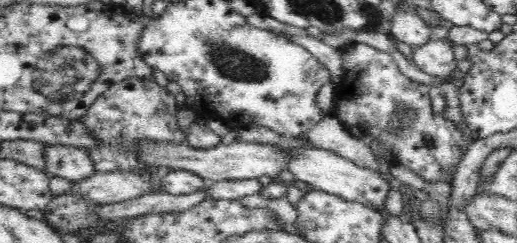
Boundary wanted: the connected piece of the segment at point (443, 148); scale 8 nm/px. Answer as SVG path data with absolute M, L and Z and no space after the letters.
M350 42L337 48L342 55L343 78L335 85L332 100L334 115L344 130L354 138L361 139L375 155L388 160L392 165L402 164L408 170L416 172L427 182L442 180L453 182L458 165L467 153L468 147L475 141L466 131L443 113L434 114L432 111L433 89L430 85L412 81L402 75L390 54L380 52L364 42Z

